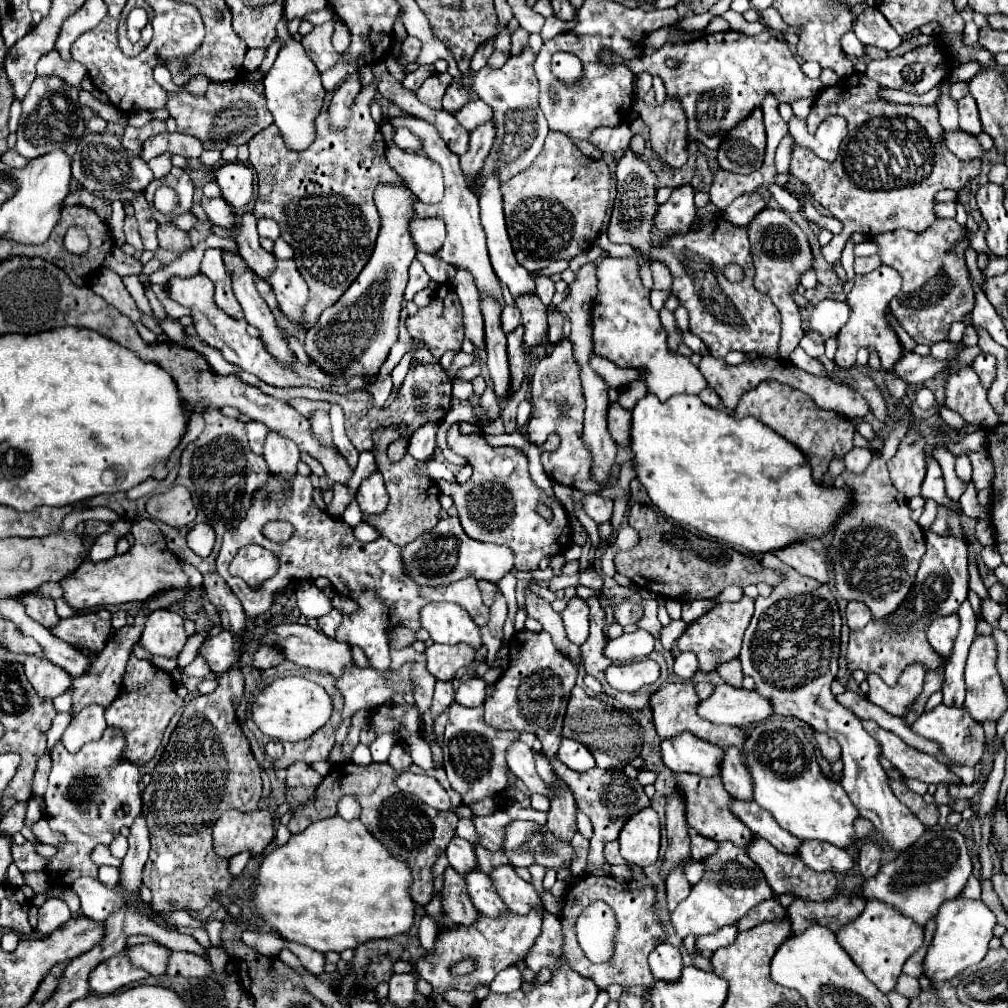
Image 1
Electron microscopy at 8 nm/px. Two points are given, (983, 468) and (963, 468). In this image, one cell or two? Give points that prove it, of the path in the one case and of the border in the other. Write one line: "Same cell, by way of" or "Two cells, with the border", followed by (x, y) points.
Two cells, with the border (968, 456), (968, 459), (970, 459), (973, 467), (973, 475), (971, 478), (971, 482)

